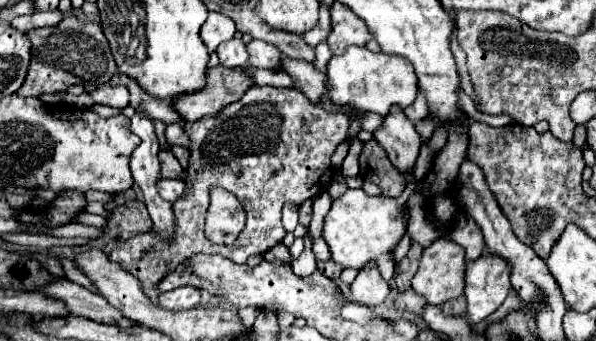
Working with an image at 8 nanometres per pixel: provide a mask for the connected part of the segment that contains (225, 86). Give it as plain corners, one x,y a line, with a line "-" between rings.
215,66
207,70
207,88
179,96
173,104
187,122
197,122
205,116
215,116
225,106
237,102
245,90
253,86
253,78
243,68

